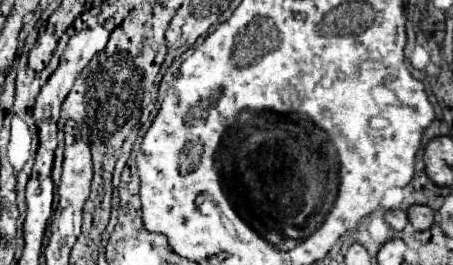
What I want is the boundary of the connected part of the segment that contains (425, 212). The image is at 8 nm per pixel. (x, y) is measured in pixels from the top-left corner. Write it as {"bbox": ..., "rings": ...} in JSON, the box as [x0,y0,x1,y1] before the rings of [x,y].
{"bbox":[407,205,433,231],"rings":[[[413,205],[407,209],[409,223],[415,231],[425,231],[433,225],[433,209],[427,205]]]}

